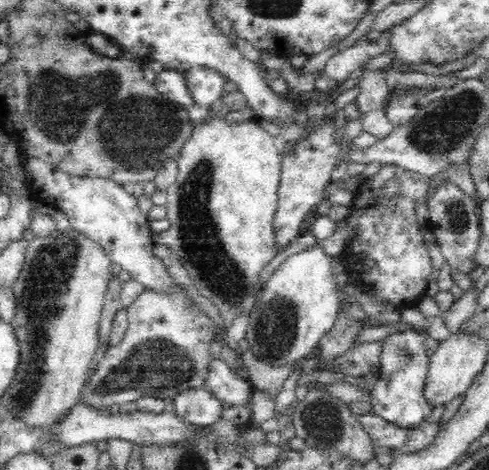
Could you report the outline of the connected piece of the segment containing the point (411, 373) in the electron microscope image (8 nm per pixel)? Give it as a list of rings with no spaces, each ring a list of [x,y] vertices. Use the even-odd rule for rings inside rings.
[[[394,328],[377,341],[377,364],[380,376],[370,397],[370,413],[395,423],[400,427],[412,427],[430,414],[423,402],[422,387],[429,369],[429,356],[425,339],[418,331],[410,328]]]

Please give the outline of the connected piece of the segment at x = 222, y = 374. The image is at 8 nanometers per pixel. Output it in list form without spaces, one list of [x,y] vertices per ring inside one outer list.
[[[212,360],[212,372],[208,376],[208,385],[212,385],[216,397],[229,407],[251,404],[253,385],[246,378],[237,377],[224,360]]]

